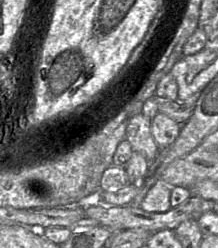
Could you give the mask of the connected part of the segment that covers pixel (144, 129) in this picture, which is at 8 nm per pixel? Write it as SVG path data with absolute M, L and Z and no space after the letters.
M142 113L136 114L129 120L125 138L133 151L141 153L150 162L156 158L160 150L151 133L151 119Z

